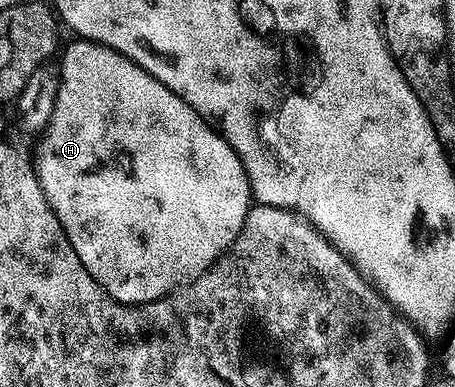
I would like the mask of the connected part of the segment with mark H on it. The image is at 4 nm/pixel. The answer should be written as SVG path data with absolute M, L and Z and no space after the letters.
M82 38L72 42L76 43L63 48L64 64L59 64L58 67L58 97L54 101L54 111L50 113L47 125L39 132L40 144L36 147L36 159L34 155L36 176L42 185L42 193L50 209L54 209L70 245L74 245L78 261L82 261L86 273L90 273L90 277L94 277L94 281L98 281L98 285L102 285L106 293L110 293L110 297L120 303L149 303L155 299L163 299L171 291L185 287L187 283L192 283L202 273L209 271L212 264L238 237L248 216L248 208L254 203L244 166L217 128L207 119L203 119L184 98L166 89L166 85L162 85L162 81L158 81L146 69L142 69L112 47L89 43L87 39Z

